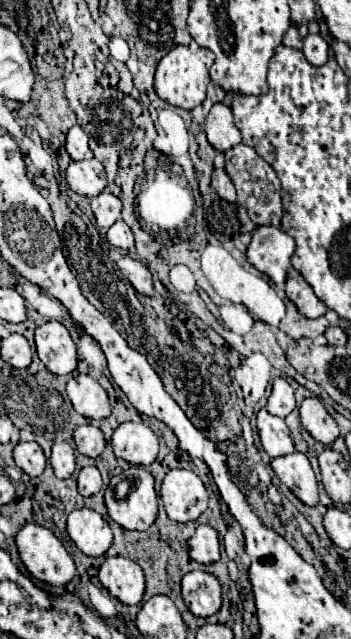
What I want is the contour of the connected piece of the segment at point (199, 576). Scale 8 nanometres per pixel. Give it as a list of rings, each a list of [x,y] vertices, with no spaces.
[[[192,570],[182,578],[182,598],[194,616],[212,616],[222,604],[222,586],[218,578],[204,570]]]

